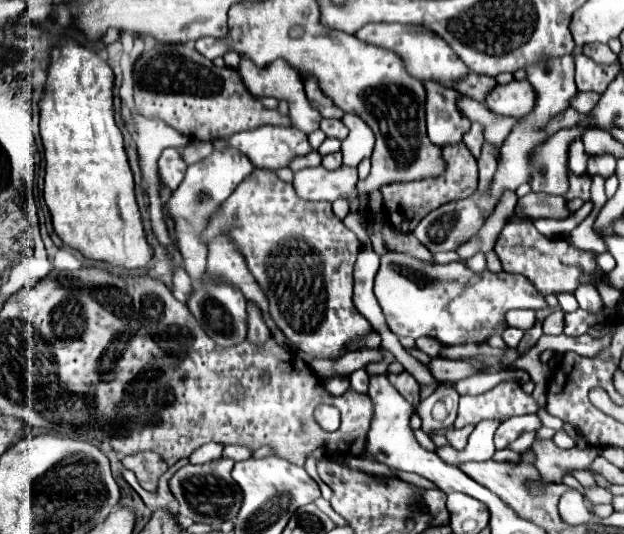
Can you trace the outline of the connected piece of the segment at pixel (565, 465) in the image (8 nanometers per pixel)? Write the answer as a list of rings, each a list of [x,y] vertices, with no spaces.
[[[538,439],[528,449],[534,453],[532,465],[540,473],[540,481],[528,483],[528,491],[532,495],[540,495],[546,485],[550,483],[562,483],[562,477],[576,469],[588,469],[588,465],[598,455],[596,447],[588,449],[558,449],[552,439]]]

